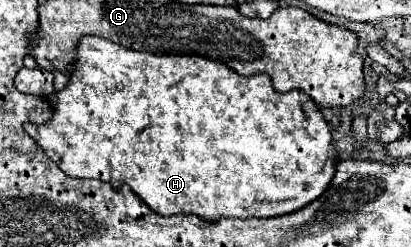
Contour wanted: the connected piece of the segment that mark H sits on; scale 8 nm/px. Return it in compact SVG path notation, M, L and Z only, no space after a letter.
M84 34L76 46L76 60L72 70L66 74L68 84L56 92L56 104L52 110L52 118L44 124L24 124L24 130L44 148L44 152L70 176L74 178L98 178L104 182L112 182L116 188L120 184L128 184L156 214L174 216L174 214L196 214L204 220L218 220L222 216L230 218L252 218L252 216L282 216L304 208L308 202L318 198L326 184L330 184L336 170L336 152L332 148L330 128L320 114L318 106L310 100L306 92L292 90L280 94L272 88L268 74L242 76L236 74L222 62L210 60L198 54L146 54L124 48L100 36Z

